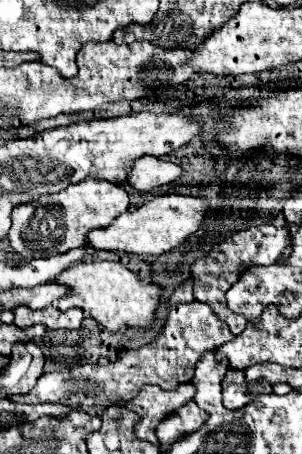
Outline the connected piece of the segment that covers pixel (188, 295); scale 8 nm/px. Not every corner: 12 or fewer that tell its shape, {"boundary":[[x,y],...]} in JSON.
{"boundary":[[192,279],[180,283],[168,297],[170,305],[192,303]]}

